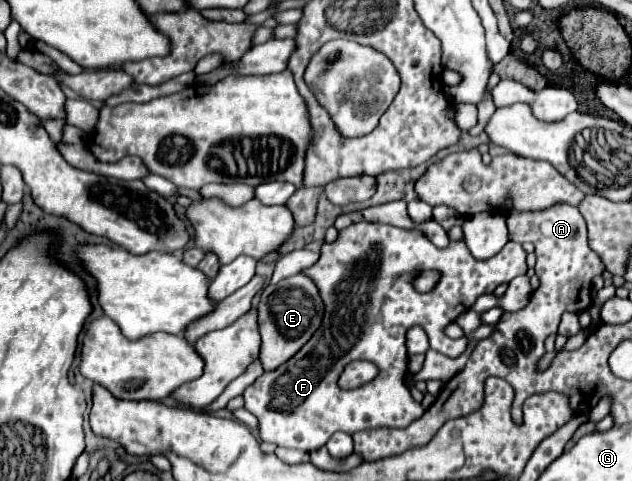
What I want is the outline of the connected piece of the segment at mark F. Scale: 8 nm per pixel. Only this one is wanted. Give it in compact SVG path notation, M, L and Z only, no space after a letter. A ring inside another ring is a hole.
M357 222L343 228L335 242L331 244L325 242L321 246L319 260L311 268L303 270L305 276L309 276L319 288L319 294L325 304L323 322L319 330L289 362L279 366L279 370L261 374L243 392L245 408L259 420L261 442L269 442L283 448L295 448L303 452L313 452L325 446L327 440L339 430L353 434L359 430L383 428L383 426L405 428L411 422L415 422L425 412L425 408L411 398L409 388L405 386L405 374L407 374L405 334L407 330L411 326L421 326L427 332L427 336L429 334L430 349L451 358L459 358L467 348L467 337L453 340L445 336L443 332L445 326L455 322L463 312L467 312L481 294L489 294L499 284L511 282L515 276L525 274L527 272L525 256L527 252L517 242L507 242L505 248L489 260L475 260L469 254L469 248L465 246L463 240L449 242L447 248L437 248L433 246L433 242L427 240L425 234L417 230L403 230L389 224ZM423 270L437 270L441 274L437 286L427 294L419 294L411 284L411 280ZM353 360L373 362L379 374L371 382L355 390L341 390L337 386L337 378L343 372L343 368Z

